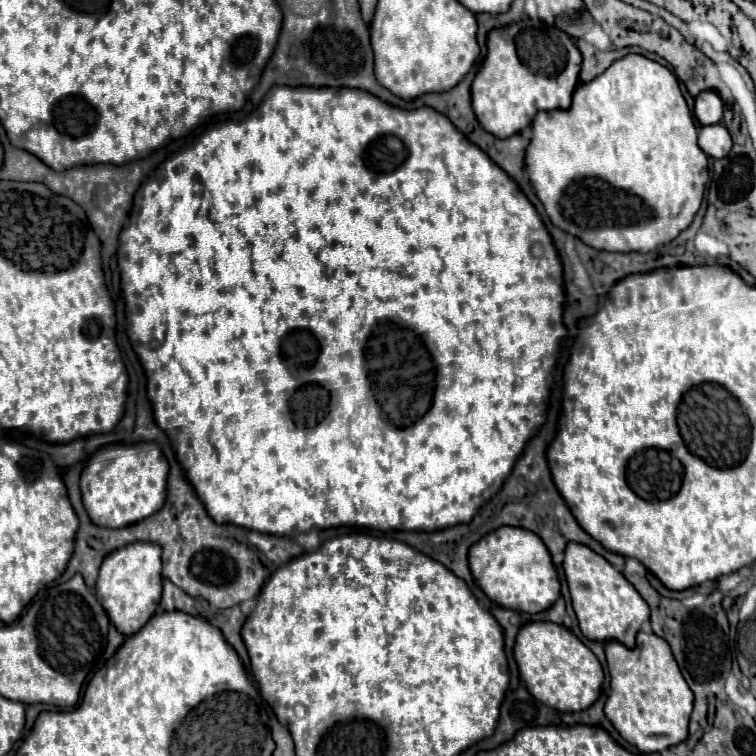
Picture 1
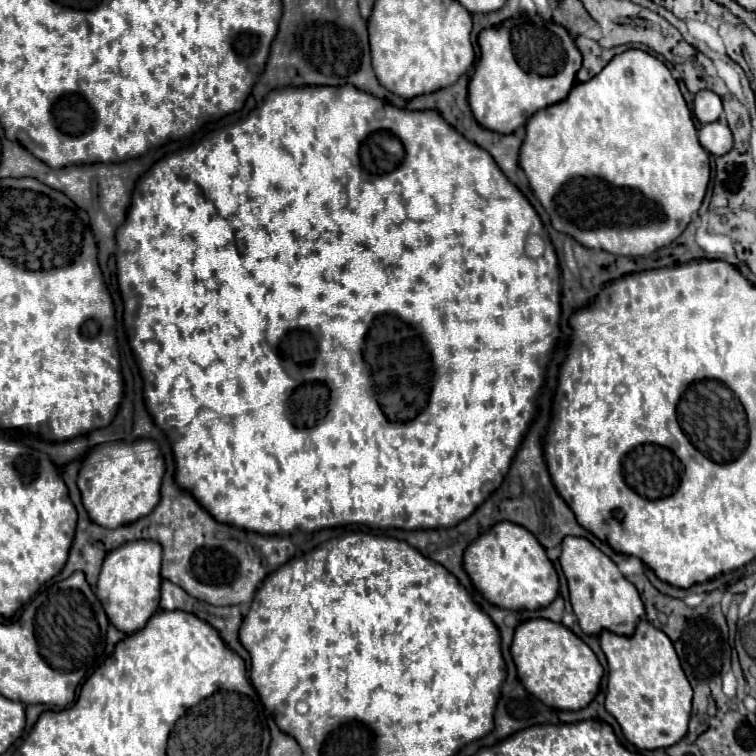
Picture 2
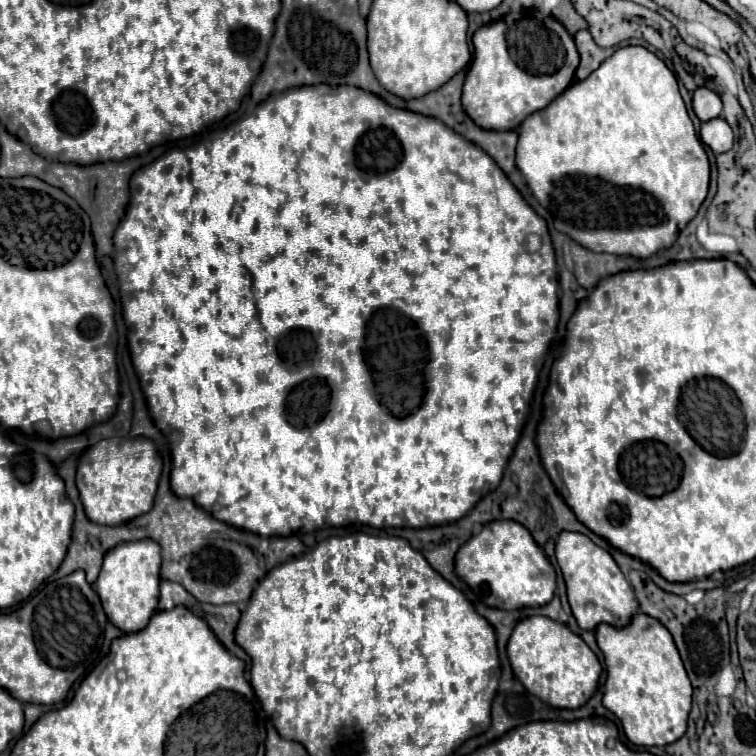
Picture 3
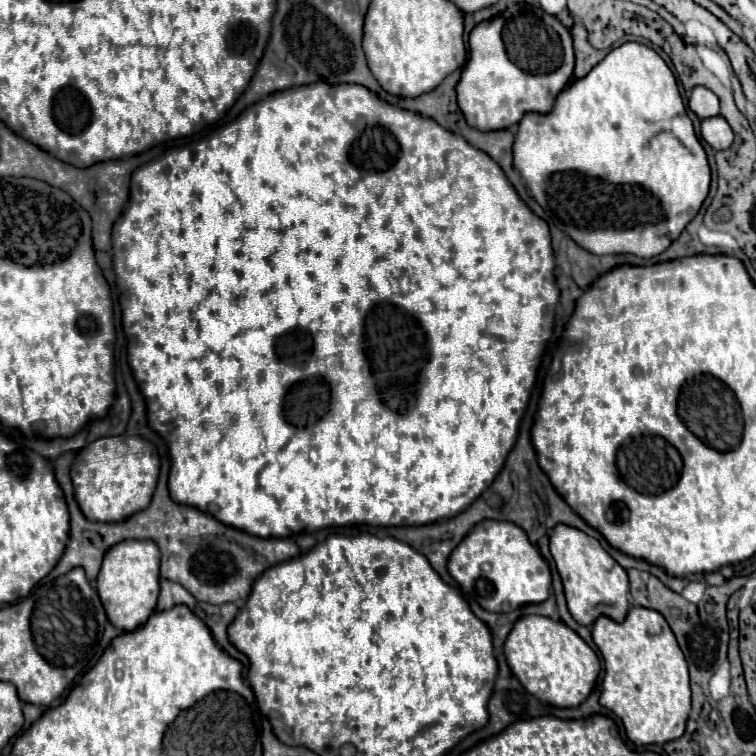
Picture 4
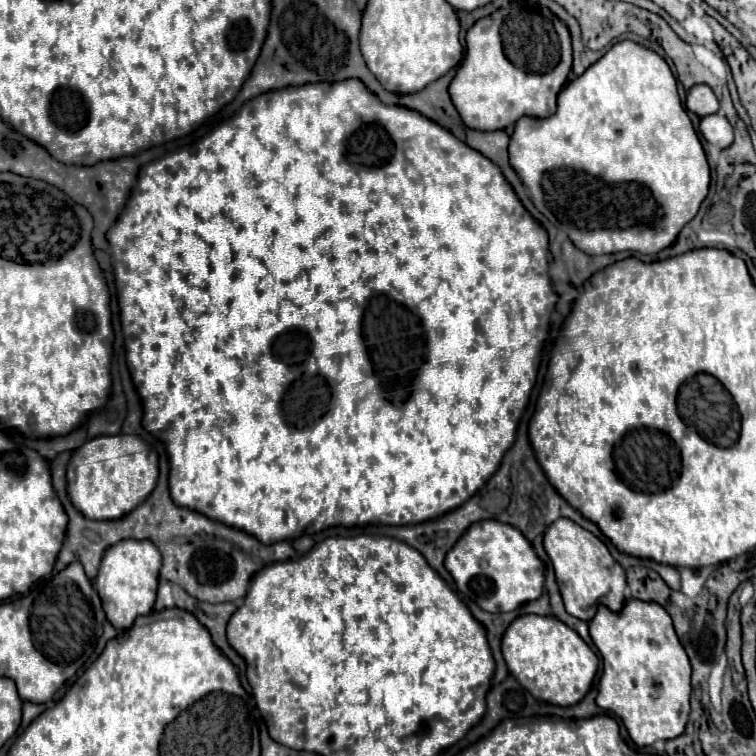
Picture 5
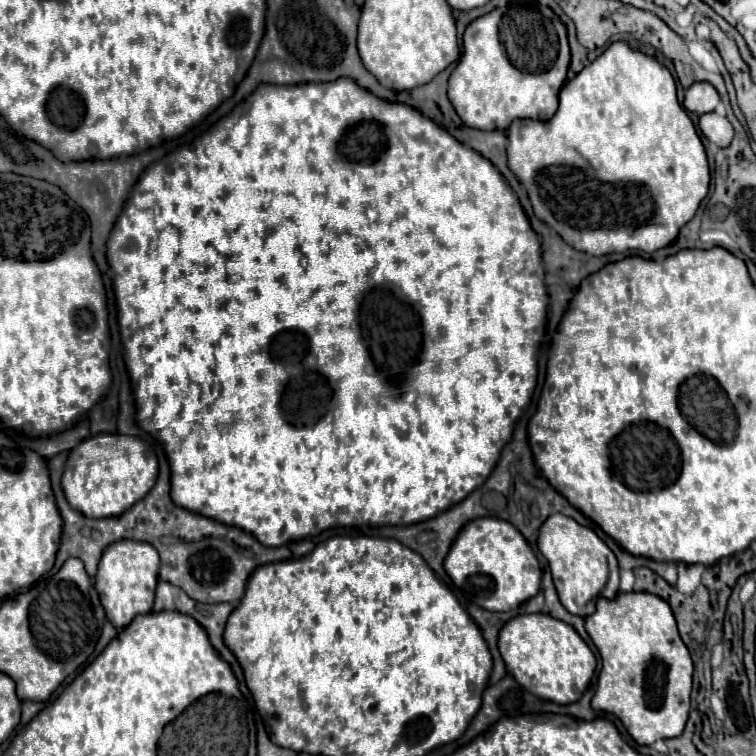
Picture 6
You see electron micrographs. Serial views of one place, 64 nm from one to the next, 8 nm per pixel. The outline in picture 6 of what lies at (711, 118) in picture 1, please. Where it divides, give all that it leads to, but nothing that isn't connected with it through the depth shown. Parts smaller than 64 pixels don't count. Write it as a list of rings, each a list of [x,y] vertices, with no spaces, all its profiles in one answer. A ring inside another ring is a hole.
[[[708,82],[692,84],[684,94],[684,108],[696,112],[698,116],[706,112],[714,112],[718,104],[720,104],[720,96],[714,90],[714,86]]]

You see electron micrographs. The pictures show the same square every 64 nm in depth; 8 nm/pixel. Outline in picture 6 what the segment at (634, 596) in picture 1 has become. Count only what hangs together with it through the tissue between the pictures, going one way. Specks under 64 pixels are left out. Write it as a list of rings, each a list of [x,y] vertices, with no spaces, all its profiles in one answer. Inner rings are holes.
[[[562,514],[550,516],[540,528],[538,548],[550,564],[560,602],[570,614],[586,618],[594,614],[600,596],[614,598],[620,592],[620,568],[616,556],[590,528],[580,526],[576,520]]]

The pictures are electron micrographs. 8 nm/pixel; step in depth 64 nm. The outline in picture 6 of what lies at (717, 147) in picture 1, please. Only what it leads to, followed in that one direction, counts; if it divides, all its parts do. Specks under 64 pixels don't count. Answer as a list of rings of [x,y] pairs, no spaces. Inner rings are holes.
[[[716,112],[702,114],[698,126],[700,126],[702,134],[704,134],[712,144],[716,144],[716,146],[720,146],[720,148],[726,148],[726,146],[732,142],[732,136],[734,136],[732,124],[730,124],[724,116],[718,116]]]

